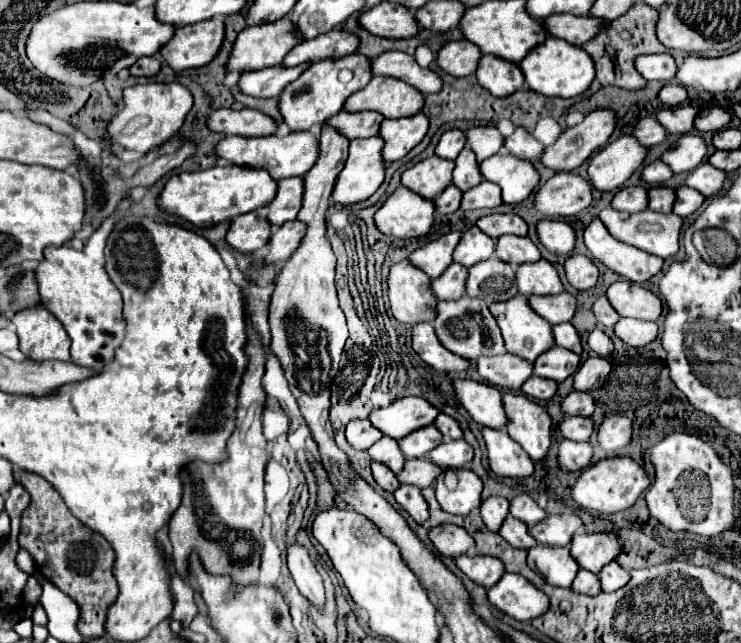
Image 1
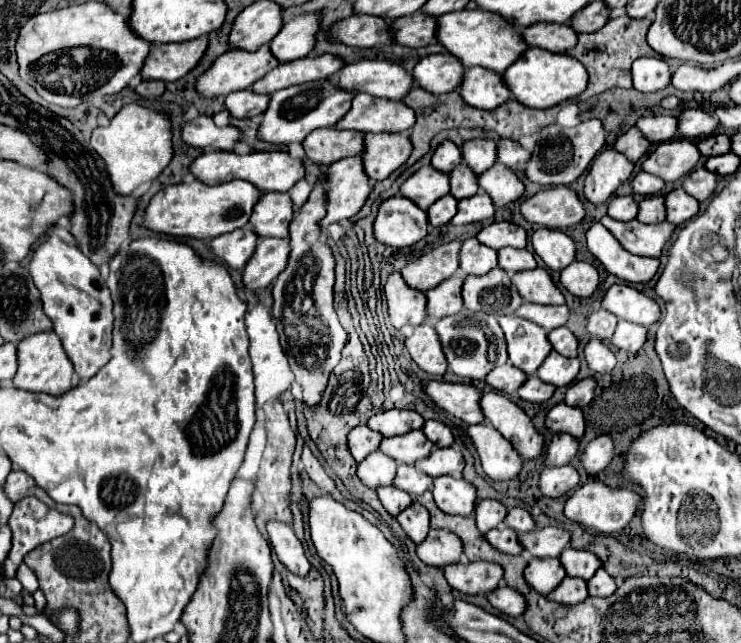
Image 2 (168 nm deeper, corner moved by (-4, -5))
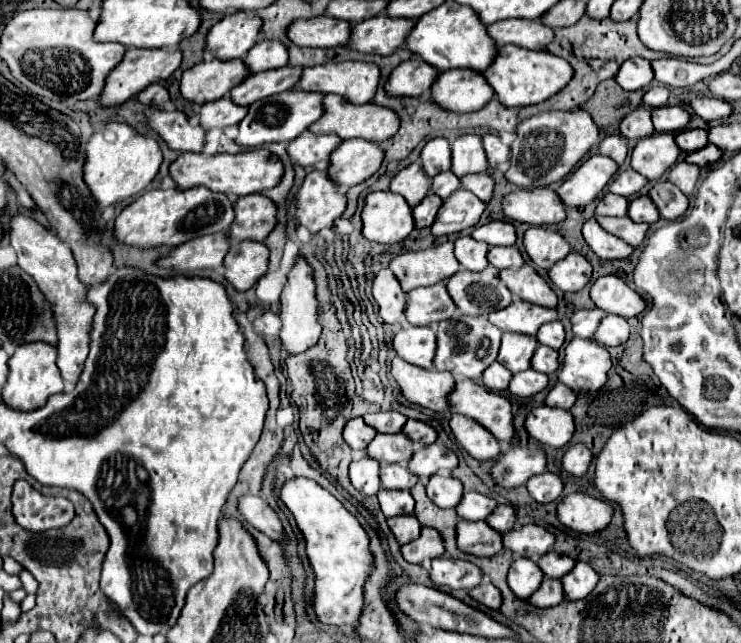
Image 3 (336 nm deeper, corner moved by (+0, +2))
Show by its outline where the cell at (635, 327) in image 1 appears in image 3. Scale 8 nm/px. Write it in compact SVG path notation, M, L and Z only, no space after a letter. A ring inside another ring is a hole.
M605 315L595 331L595 341L605 347L623 345L629 339L629 323L619 315Z

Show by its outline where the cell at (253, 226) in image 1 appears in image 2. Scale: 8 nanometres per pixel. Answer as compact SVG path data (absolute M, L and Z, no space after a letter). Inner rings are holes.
M243 226L235 232L227 232L223 236L217 236L211 240L211 248L217 258L227 262L233 270L243 270L247 266L247 260L251 258L251 252L255 252L259 236L251 232L251 226Z

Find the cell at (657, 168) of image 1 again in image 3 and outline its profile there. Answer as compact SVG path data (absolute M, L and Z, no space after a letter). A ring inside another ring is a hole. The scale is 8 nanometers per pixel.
M623 169L615 175L613 183L609 185L609 193L631 197L631 195L639 193L645 185L647 185L647 179L643 175L635 173L633 169Z

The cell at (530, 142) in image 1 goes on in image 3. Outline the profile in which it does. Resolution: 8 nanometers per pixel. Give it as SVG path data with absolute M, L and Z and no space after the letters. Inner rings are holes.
M485 133L483 135L483 149L485 149L485 155L487 155L487 161L489 161L489 167L495 167L503 161L509 161L509 147L501 143L501 139L497 135L491 135L491 133Z

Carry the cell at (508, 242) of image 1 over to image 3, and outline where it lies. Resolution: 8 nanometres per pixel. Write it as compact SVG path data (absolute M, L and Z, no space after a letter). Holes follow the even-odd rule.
M491 247L487 253L487 259L497 269L509 269L509 267L521 267L525 261L519 253L519 249L513 247Z

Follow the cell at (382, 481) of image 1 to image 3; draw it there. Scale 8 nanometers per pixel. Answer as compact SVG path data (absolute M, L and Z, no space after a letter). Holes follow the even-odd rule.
M379 491L379 505L385 517L397 517L397 515L413 515L413 497L411 493L403 491Z

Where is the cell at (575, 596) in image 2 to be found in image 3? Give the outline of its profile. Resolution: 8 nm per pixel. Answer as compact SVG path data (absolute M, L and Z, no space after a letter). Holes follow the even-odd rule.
M543 579L541 587L527 599L527 603L539 607L539 609L547 609L547 607L555 607L565 599L563 595L563 587L559 579Z

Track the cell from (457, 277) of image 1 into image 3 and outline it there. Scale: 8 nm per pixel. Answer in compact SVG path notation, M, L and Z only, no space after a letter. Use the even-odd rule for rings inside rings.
M445 281L433 287L419 287L407 293L405 317L411 325L431 325L451 319L455 305L445 289Z

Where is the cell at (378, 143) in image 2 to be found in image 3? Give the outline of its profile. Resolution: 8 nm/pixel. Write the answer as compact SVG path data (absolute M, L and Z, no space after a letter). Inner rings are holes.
M347 139L329 157L327 175L339 189L349 189L353 185L369 179L383 161L383 147L373 141Z

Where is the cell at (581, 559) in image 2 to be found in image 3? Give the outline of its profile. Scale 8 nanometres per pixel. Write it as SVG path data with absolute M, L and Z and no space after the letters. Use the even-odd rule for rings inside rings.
M549 551L545 553L541 559L539 559L539 569L543 571L545 577L551 577L551 579L559 579L563 577L565 573L569 573L575 565L575 561L571 557L565 557L565 555L559 555L555 551Z

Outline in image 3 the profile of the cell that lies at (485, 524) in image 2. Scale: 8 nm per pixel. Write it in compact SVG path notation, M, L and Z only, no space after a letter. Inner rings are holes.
M463 493L459 505L455 507L459 513L459 519L467 519L467 521L483 521L487 519L493 509L497 507L497 501L481 495L481 493Z

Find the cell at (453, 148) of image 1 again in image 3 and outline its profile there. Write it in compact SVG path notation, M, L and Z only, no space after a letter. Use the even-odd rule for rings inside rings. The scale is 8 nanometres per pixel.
M435 137L435 139L427 141L427 145L421 149L421 165L425 169L425 175L429 175L429 177L449 171L451 149L449 149L449 143L445 137Z

